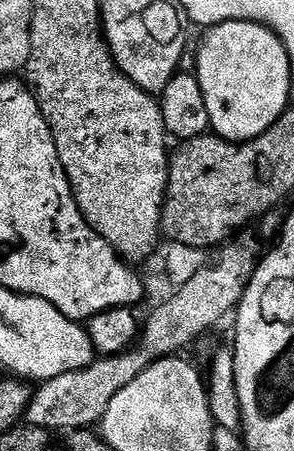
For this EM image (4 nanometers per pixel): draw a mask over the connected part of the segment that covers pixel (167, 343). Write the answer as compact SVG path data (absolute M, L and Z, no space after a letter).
M254 240L236 242L221 246L218 251L220 256L213 263L211 260L201 267L190 282L177 290L180 292L173 299L153 309L152 316L143 320L142 338L131 349L120 355L93 358L88 367L43 380L28 402L27 422L33 427L65 427L68 433L95 428L103 419L106 409L110 409L110 401L114 401L114 397L118 397L118 393L122 393L122 389L126 389L126 385L130 385L138 373L142 373L154 361L183 352L180 350L190 346L199 335L218 326L228 314L229 318L239 308L240 298L244 296L258 262Z

